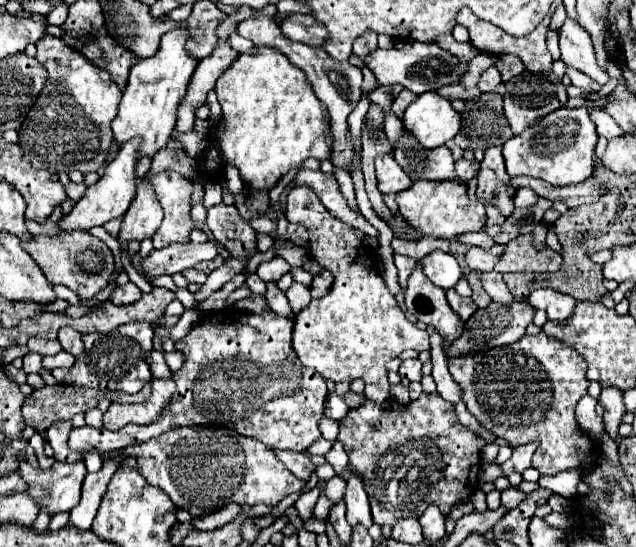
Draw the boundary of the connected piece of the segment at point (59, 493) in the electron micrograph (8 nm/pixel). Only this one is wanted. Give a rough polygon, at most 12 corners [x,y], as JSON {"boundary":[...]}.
{"boundary":[[18,452],[28,496],[50,516],[80,502],[86,476],[82,462],[32,466]]}

